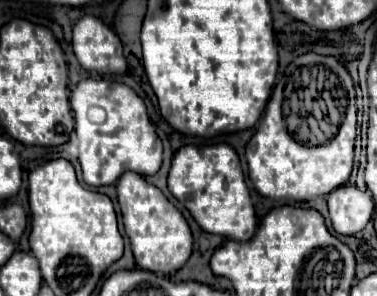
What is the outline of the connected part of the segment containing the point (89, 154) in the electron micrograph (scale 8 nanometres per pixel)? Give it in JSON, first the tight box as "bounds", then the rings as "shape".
{"bounds":[71,78,163,186],"shape":[[[83,78],[71,90],[71,110],[75,118],[75,132],[79,138],[79,164],[83,170],[83,180],[89,186],[115,184],[115,180],[127,170],[133,170],[143,176],[157,174],[161,167],[163,146],[161,146],[161,139],[157,136],[154,123],[147,116],[145,102],[133,92],[133,88],[115,80]]]}

